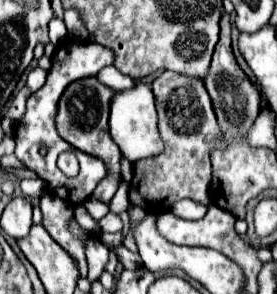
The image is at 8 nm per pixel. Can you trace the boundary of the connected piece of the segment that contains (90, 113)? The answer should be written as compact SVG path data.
M84 78L66 88L66 92L60 98L58 104L58 116L56 116L56 128L60 130L60 136L74 146L76 150L82 150L86 154L94 154L96 158L104 160L108 164L110 174L98 188L94 190L94 198L108 204L118 188L120 180L120 152L114 140L108 134L108 108L110 108L110 98L114 96L114 90L102 86L96 78Z

